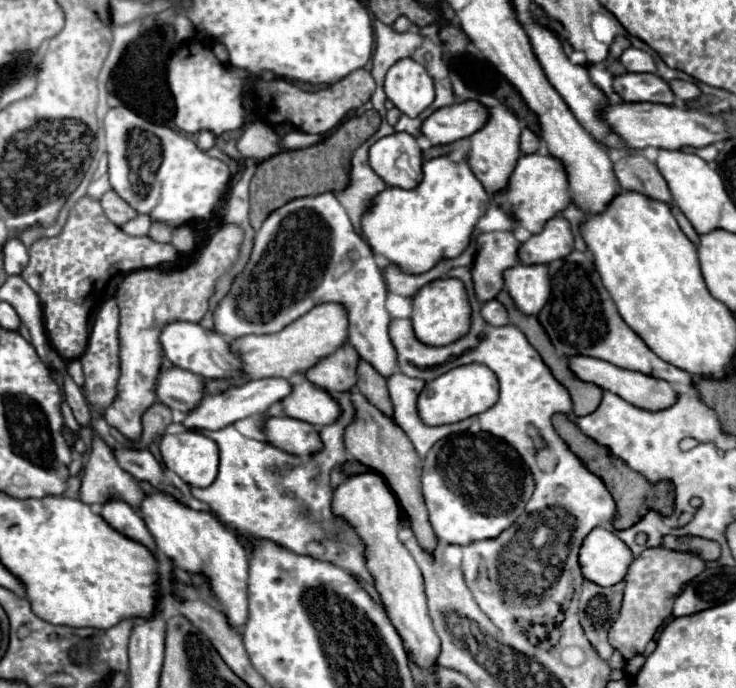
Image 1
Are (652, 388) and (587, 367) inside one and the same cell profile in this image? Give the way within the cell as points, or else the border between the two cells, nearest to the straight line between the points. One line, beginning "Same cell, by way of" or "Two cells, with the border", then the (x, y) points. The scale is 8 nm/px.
Same cell, by way of (620, 378)

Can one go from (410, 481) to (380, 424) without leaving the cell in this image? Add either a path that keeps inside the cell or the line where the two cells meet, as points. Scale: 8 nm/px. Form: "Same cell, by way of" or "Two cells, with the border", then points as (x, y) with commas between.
Same cell, by way of (395, 451)

